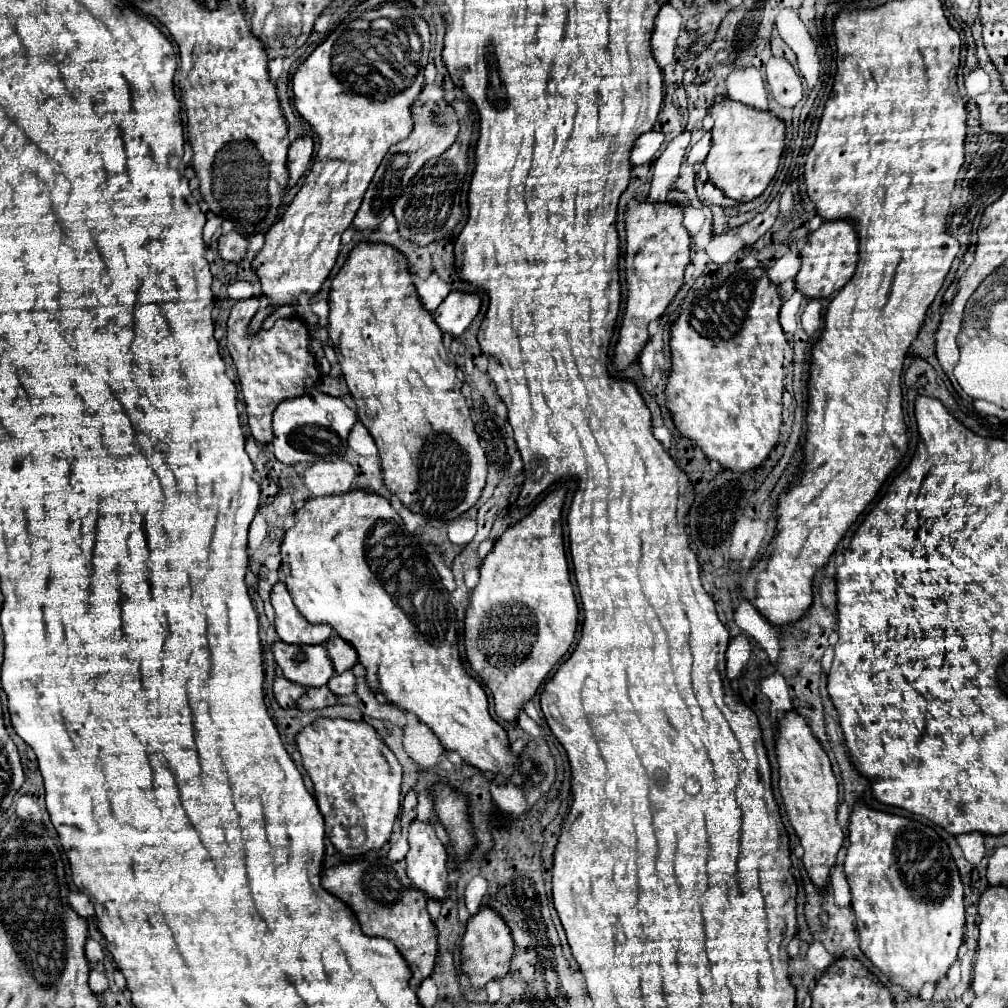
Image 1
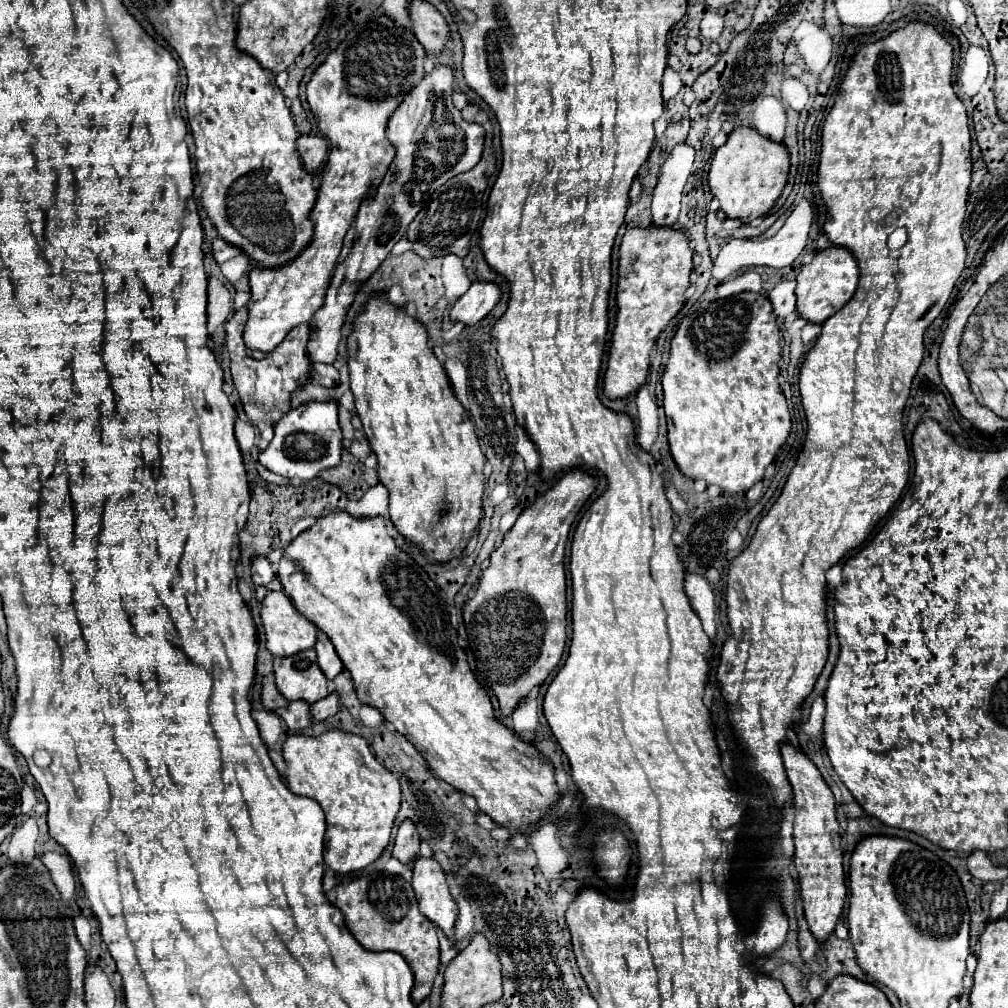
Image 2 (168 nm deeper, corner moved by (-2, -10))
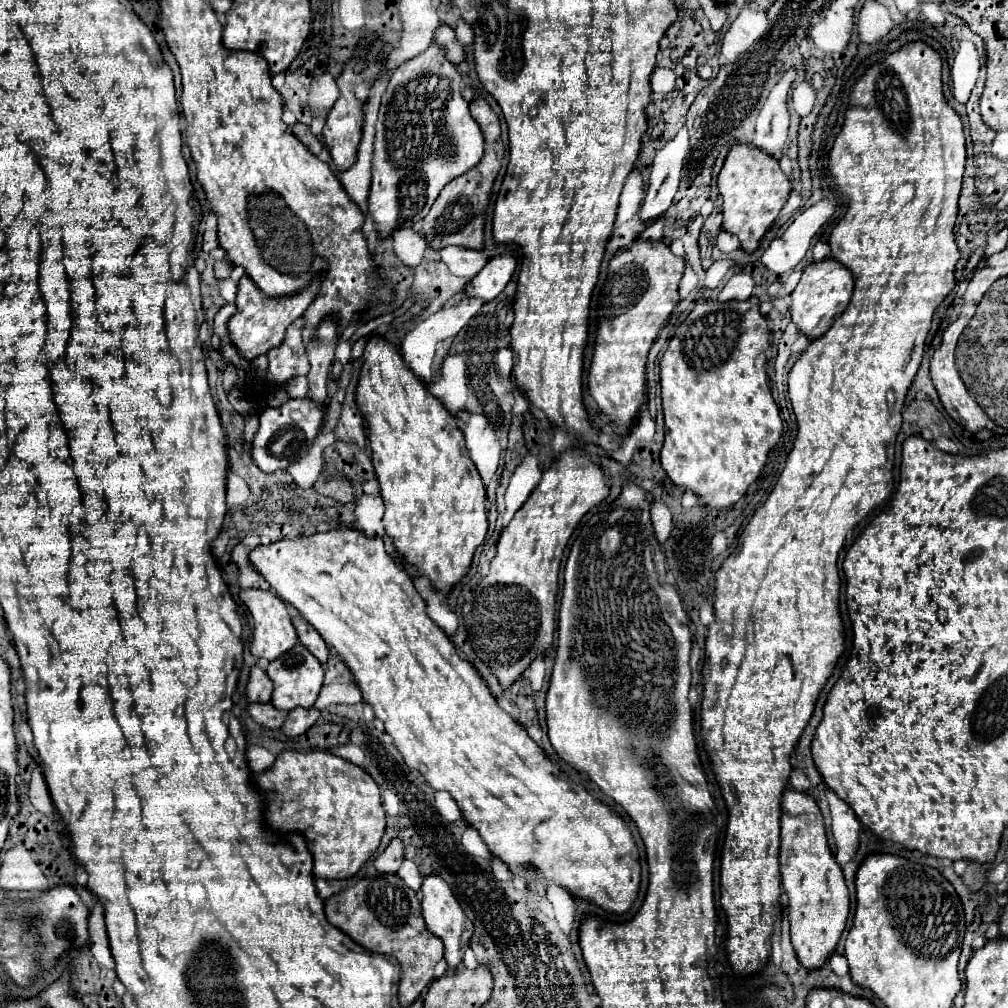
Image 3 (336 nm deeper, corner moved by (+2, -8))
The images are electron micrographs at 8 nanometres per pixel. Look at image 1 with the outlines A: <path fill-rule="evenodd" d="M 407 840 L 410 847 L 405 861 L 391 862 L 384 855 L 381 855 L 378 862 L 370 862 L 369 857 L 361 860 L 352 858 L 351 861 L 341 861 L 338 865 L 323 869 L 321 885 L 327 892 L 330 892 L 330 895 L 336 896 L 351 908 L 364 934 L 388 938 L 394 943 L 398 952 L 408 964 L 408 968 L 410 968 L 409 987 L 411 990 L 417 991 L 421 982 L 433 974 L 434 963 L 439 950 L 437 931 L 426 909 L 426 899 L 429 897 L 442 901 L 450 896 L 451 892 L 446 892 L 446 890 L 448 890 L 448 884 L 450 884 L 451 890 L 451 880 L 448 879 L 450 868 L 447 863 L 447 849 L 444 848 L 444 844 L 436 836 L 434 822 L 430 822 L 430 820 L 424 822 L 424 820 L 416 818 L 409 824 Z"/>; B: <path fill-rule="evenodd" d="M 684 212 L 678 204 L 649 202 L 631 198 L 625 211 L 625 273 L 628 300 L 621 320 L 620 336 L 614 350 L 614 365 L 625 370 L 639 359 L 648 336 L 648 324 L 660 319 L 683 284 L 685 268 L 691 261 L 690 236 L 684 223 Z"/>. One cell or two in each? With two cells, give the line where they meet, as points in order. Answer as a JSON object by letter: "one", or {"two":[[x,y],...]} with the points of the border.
{"A":{"two":[[405,861],[406,875],[426,897]]},"B":"one"}

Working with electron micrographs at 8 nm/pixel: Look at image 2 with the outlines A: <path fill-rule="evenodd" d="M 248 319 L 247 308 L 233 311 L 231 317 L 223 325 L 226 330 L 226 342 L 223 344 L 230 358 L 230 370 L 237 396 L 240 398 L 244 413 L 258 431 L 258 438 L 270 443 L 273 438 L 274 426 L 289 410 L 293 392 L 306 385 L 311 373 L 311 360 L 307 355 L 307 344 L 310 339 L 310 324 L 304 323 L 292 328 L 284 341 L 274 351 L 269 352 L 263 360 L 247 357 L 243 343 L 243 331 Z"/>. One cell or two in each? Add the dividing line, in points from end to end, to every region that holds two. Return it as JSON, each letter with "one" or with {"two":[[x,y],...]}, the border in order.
{"A":"one"}

